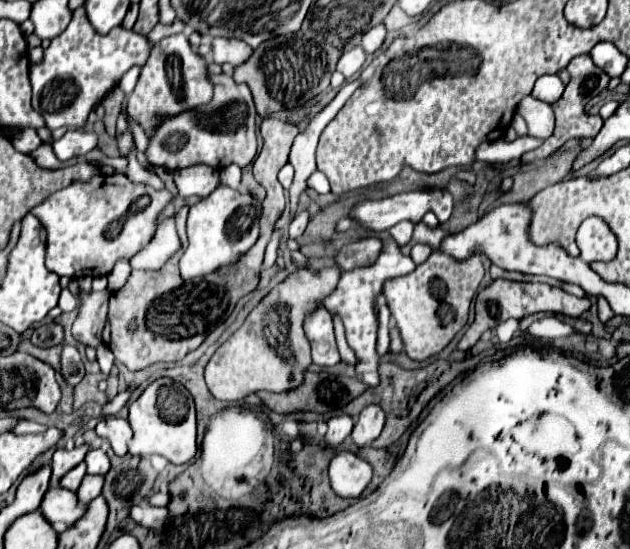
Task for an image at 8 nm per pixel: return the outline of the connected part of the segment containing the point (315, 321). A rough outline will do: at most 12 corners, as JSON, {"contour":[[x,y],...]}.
{"contour":[[317,305],[303,327],[313,363],[321,367],[341,361],[331,313]]}

